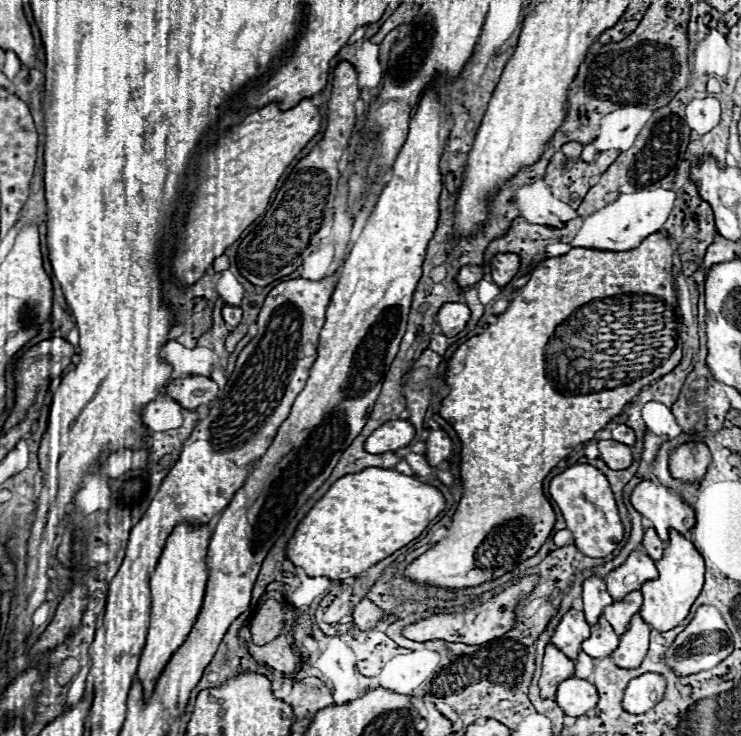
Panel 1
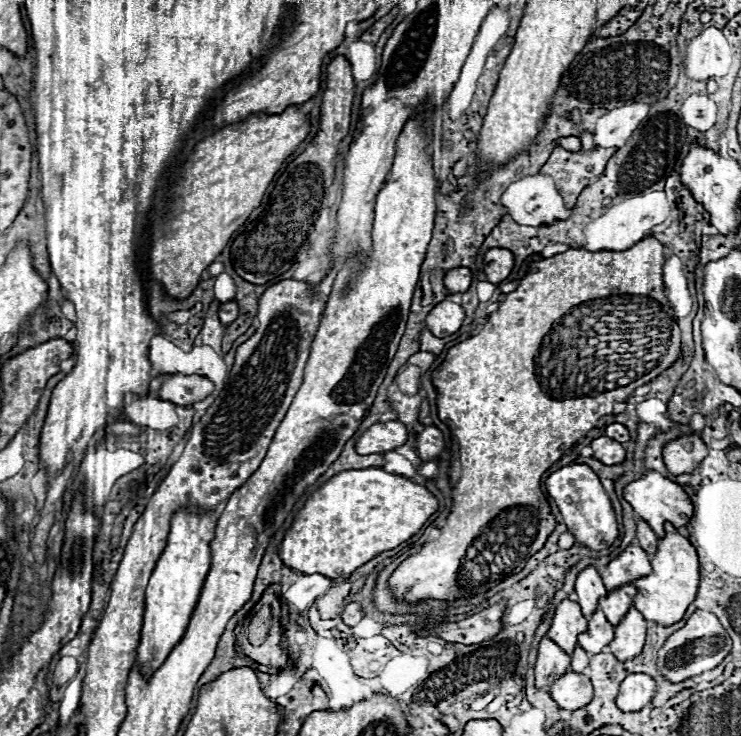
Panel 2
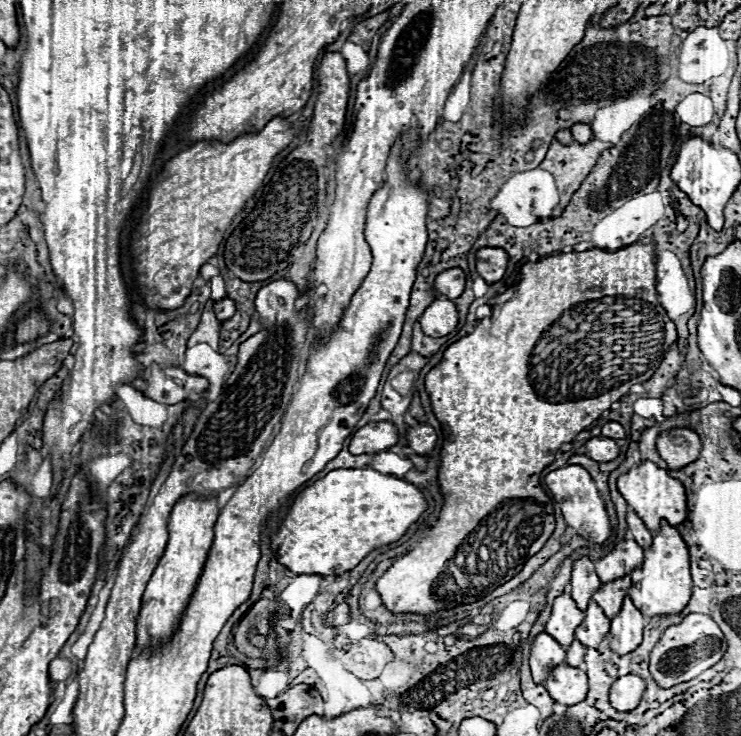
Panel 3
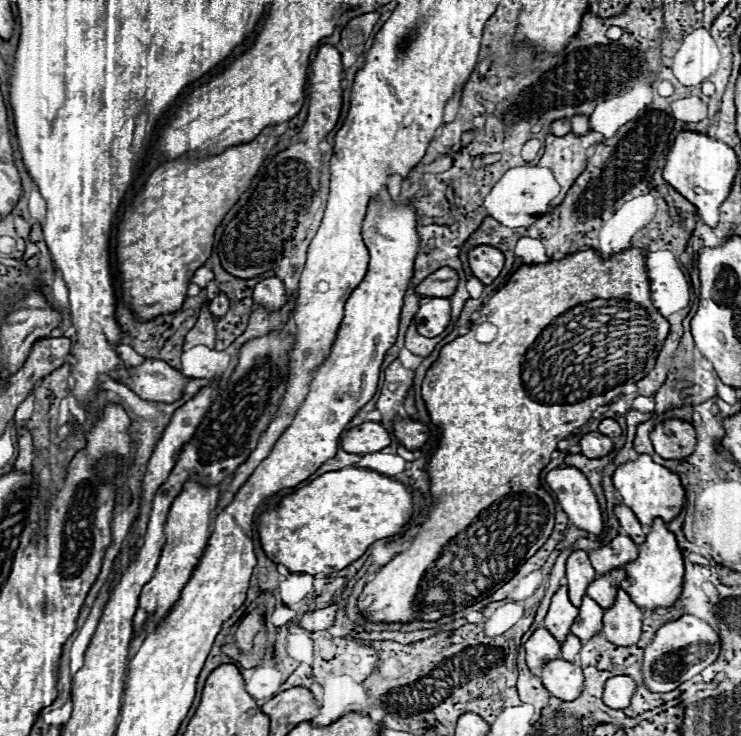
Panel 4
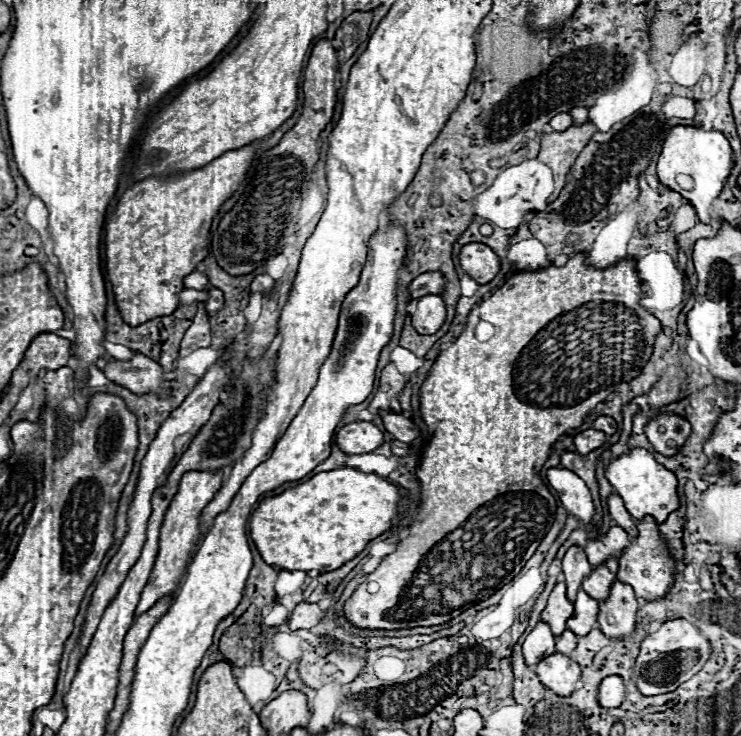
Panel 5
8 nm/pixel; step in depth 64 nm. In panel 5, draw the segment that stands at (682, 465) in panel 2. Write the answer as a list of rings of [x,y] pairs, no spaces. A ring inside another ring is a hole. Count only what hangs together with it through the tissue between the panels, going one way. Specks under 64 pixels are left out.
[[[660,414],[650,418],[650,422],[644,426],[644,434],[656,452],[670,456],[676,454],[690,436],[690,422],[676,414]]]

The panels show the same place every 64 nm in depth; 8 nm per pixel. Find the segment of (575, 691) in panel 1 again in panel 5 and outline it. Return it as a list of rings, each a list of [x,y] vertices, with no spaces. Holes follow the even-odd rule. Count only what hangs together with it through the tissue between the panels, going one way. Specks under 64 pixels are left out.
[[[554,652],[536,664],[536,674],[546,688],[566,696],[574,692],[574,686],[580,678],[580,668],[568,656]]]

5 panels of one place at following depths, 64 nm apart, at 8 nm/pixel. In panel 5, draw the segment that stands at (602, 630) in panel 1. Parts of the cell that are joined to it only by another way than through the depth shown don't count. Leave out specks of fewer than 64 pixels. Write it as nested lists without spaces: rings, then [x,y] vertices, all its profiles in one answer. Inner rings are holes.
[[[580,588],[576,594],[576,602],[574,602],[574,614],[568,618],[566,626],[576,636],[588,634],[590,628],[596,624],[596,614],[598,614],[598,600],[594,600]]]

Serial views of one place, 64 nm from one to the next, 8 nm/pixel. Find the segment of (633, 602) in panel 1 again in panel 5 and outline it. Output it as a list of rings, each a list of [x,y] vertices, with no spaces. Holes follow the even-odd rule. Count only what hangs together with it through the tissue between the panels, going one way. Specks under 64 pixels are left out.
[[[608,558],[604,564],[592,568],[592,572],[582,580],[582,588],[592,598],[602,600],[610,592],[610,582],[616,580],[616,572],[618,572],[618,560],[616,558]]]

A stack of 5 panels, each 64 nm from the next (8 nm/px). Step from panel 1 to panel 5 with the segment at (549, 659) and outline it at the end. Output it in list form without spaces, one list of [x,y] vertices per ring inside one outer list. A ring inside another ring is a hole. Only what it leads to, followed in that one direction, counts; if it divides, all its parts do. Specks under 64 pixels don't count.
[[[540,620],[526,636],[522,644],[522,654],[526,658],[526,664],[534,668],[538,664],[538,658],[546,658],[546,654],[552,652],[554,652],[554,634],[550,632],[550,626]]]

